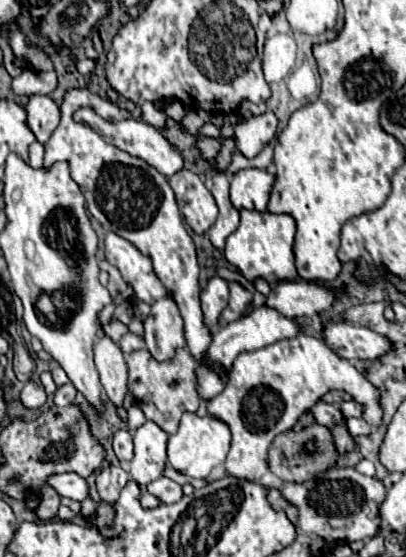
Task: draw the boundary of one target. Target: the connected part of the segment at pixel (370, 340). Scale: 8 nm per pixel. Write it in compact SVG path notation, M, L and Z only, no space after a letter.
M327 321L323 325L323 341L327 347L335 351L337 357L343 359L377 359L385 355L389 349L389 341L375 333L369 331L367 327L361 325L351 325L347 321Z

